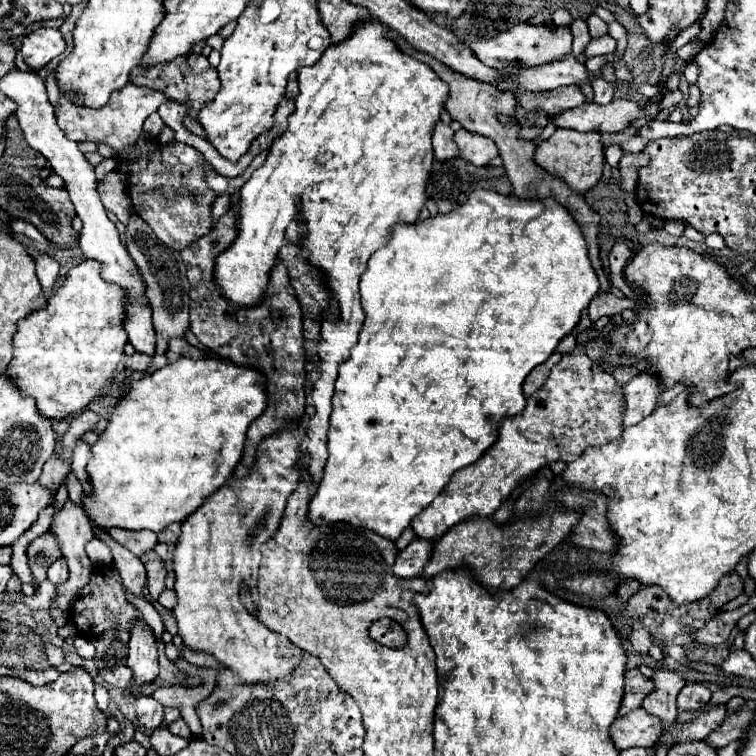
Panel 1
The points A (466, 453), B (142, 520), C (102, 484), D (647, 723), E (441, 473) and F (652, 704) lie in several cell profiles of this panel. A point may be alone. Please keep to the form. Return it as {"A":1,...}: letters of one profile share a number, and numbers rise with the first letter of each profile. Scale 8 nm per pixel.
{"A":1,"B":2,"C":2,"D":3,"E":1,"F":4}

